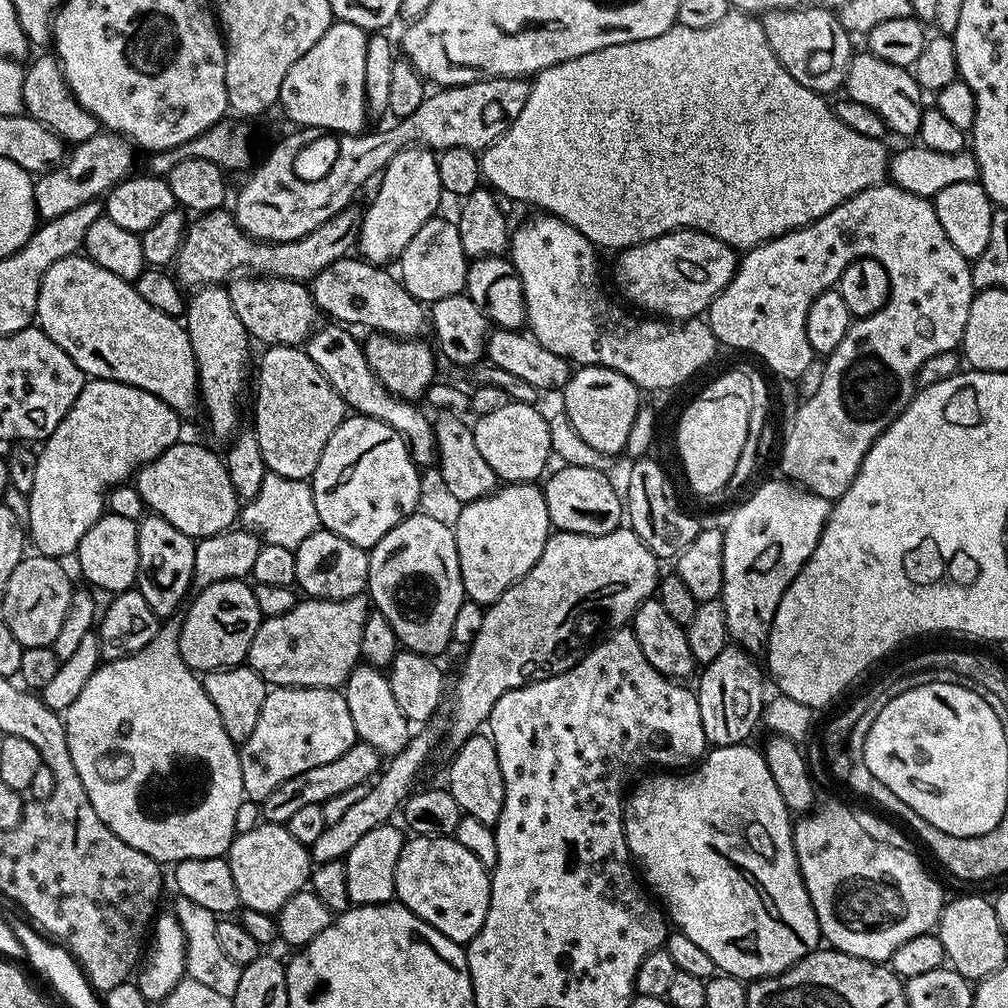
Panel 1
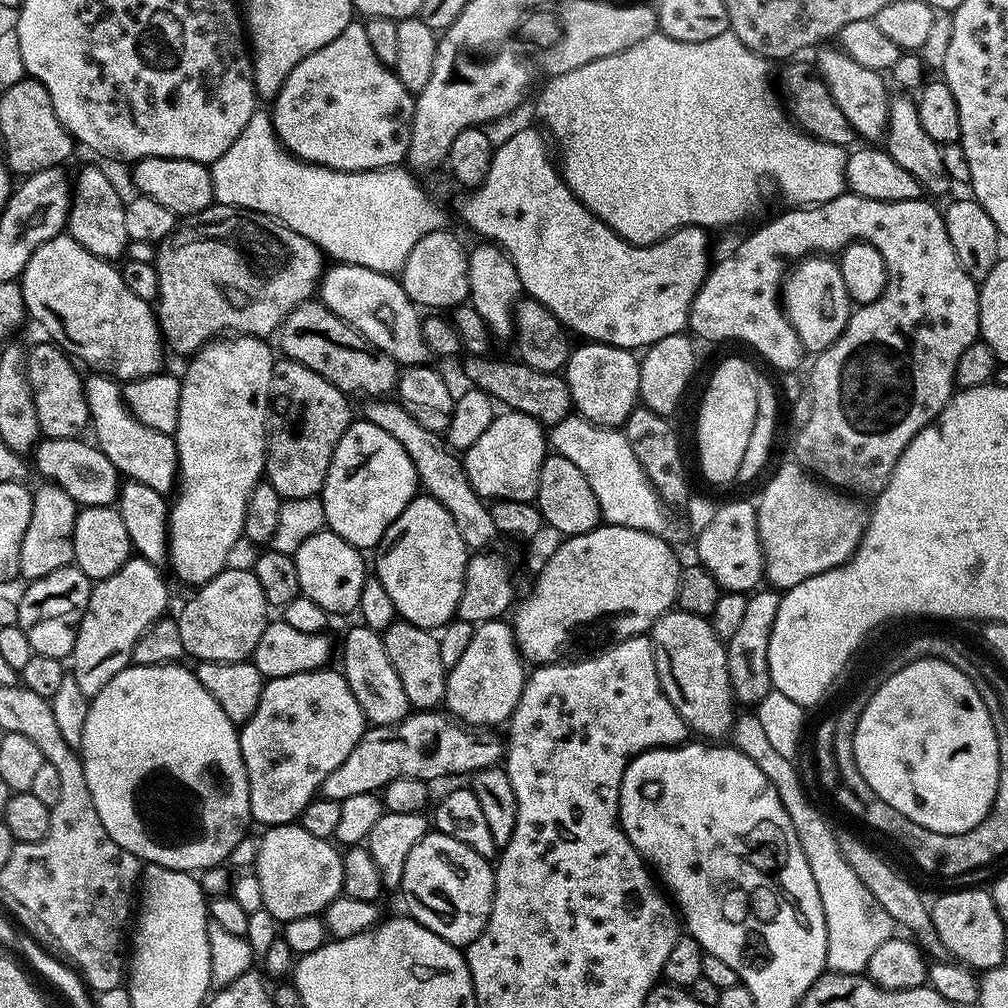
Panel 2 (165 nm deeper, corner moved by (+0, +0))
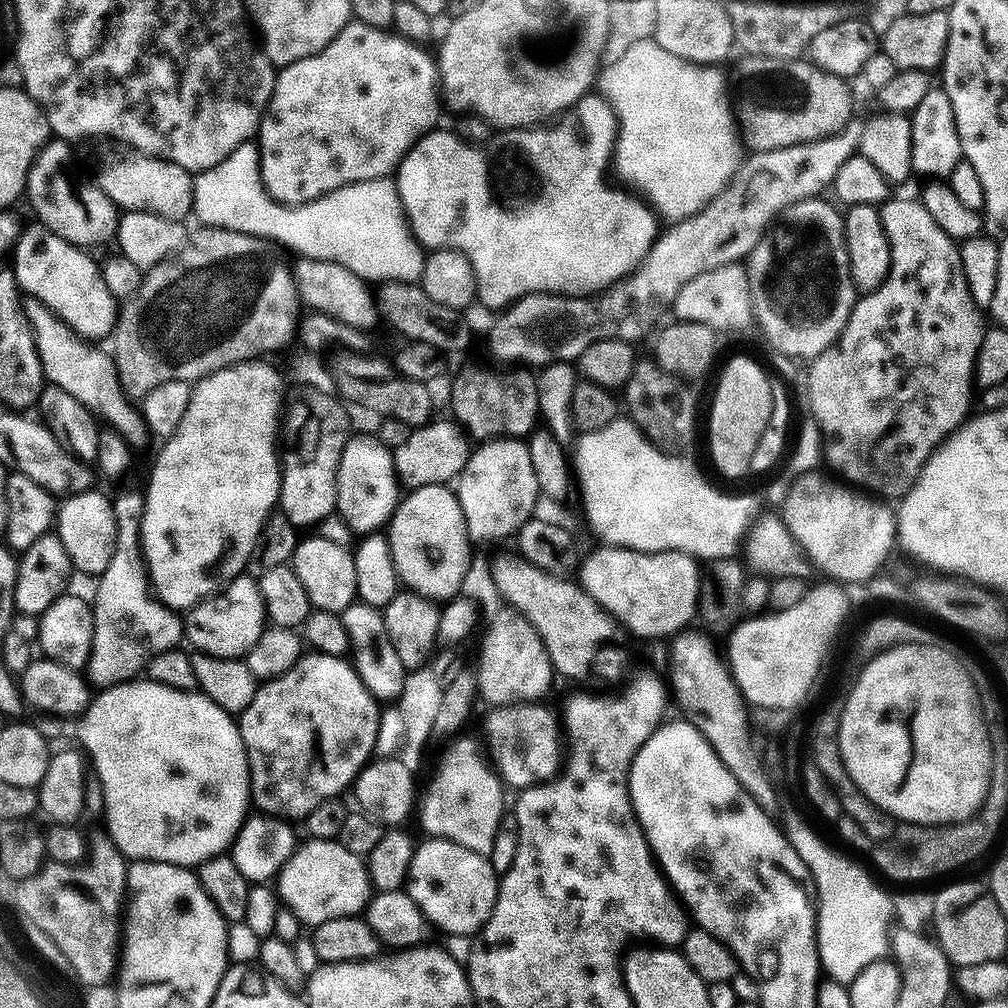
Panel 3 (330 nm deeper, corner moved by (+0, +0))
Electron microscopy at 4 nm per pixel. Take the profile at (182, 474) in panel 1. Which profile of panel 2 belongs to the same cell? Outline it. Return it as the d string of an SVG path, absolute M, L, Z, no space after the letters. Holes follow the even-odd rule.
M92 374L84 380L84 397L88 403L91 431L96 431L96 447L114 462L117 472L125 481L133 480L163 494L177 487L178 454L176 441L169 433L159 432L132 417L124 403L121 381L103 374Z

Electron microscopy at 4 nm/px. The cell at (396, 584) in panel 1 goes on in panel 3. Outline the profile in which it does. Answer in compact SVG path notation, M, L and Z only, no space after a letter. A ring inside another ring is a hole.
M427 484L411 489L397 503L396 511L392 513L392 519L387 525L386 535L396 575L407 591L416 592L433 602L447 602L459 593L456 591L463 586L464 579L468 576L468 567L472 564L474 544L468 534L460 500L448 484Z

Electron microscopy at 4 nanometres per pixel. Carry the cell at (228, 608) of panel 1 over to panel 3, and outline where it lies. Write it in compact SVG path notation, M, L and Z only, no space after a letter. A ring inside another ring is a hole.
M241 574L219 592L201 600L187 613L186 640L195 651L222 658L244 658L258 642L266 627L264 603L259 583L251 575Z

